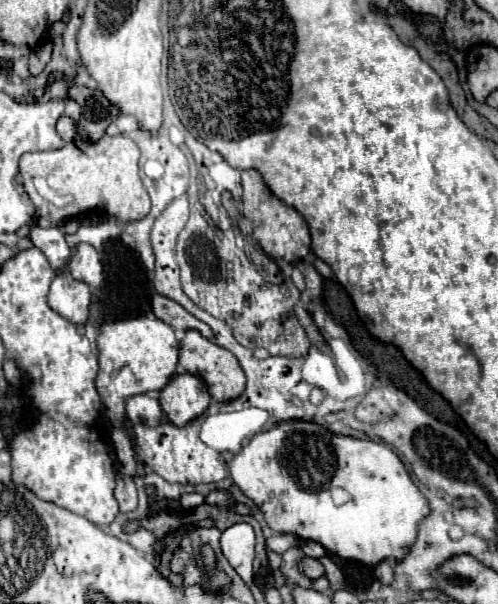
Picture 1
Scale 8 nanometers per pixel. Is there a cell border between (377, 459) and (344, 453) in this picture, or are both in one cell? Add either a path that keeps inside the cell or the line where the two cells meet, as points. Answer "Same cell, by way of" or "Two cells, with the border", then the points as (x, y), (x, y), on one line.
Same cell, by way of (361, 462)

